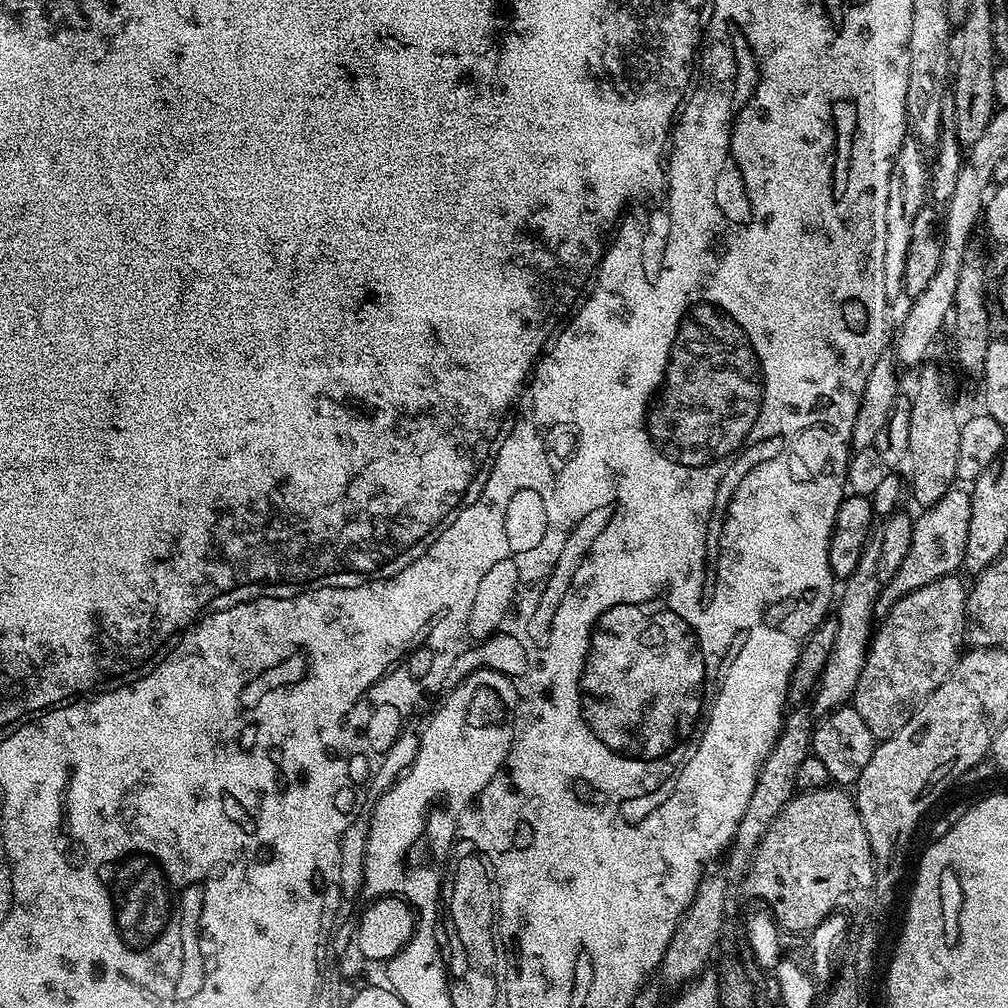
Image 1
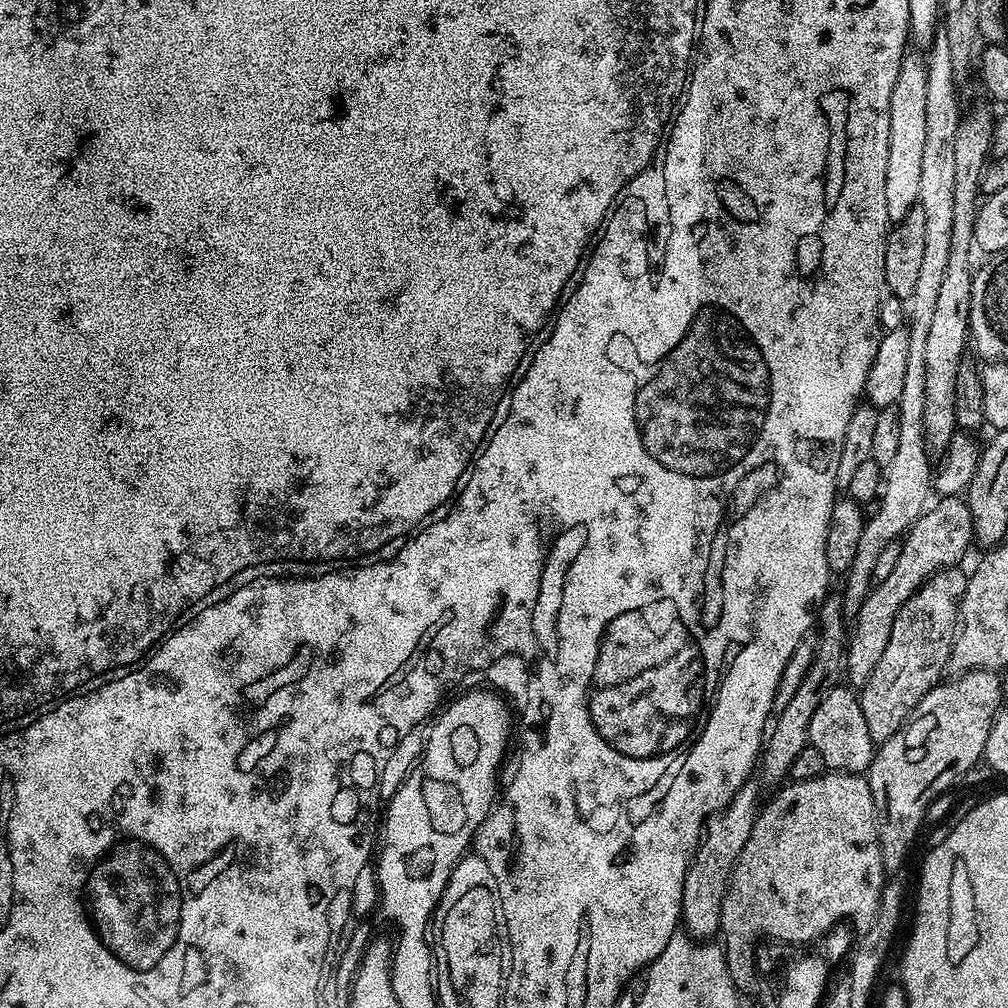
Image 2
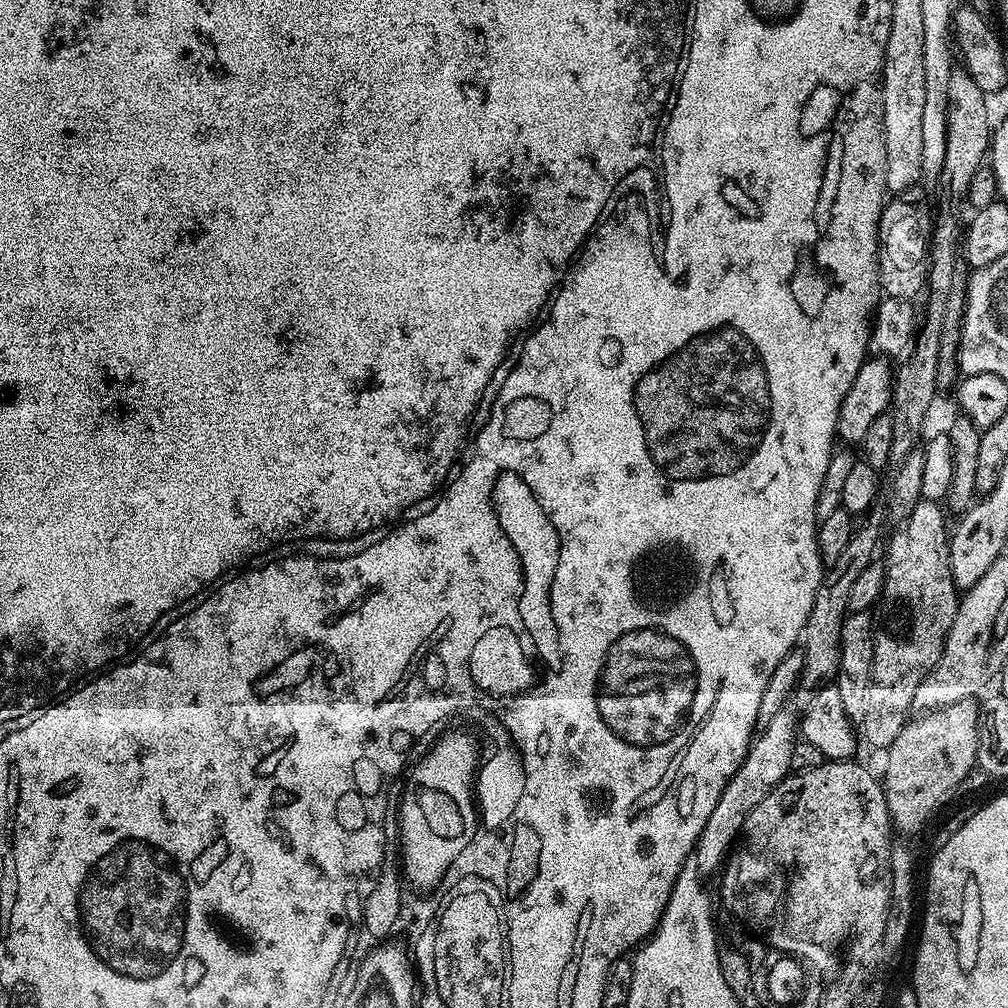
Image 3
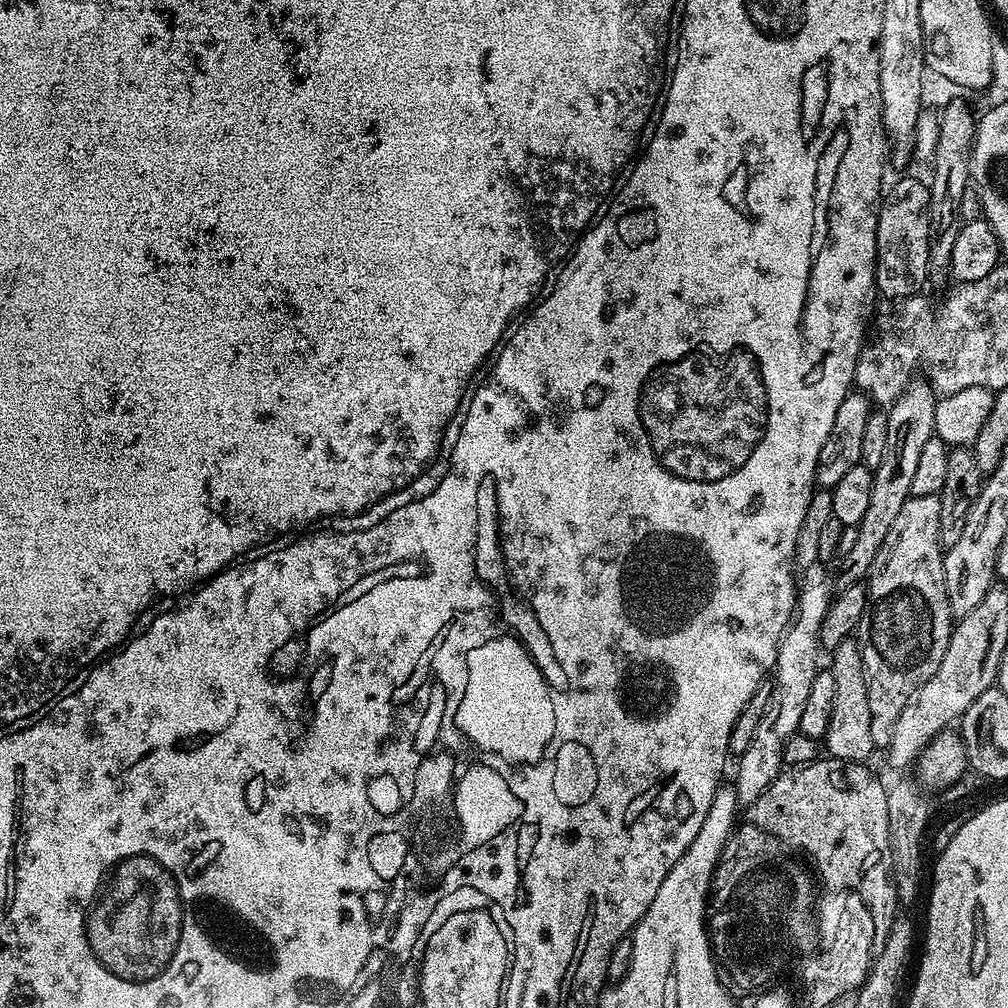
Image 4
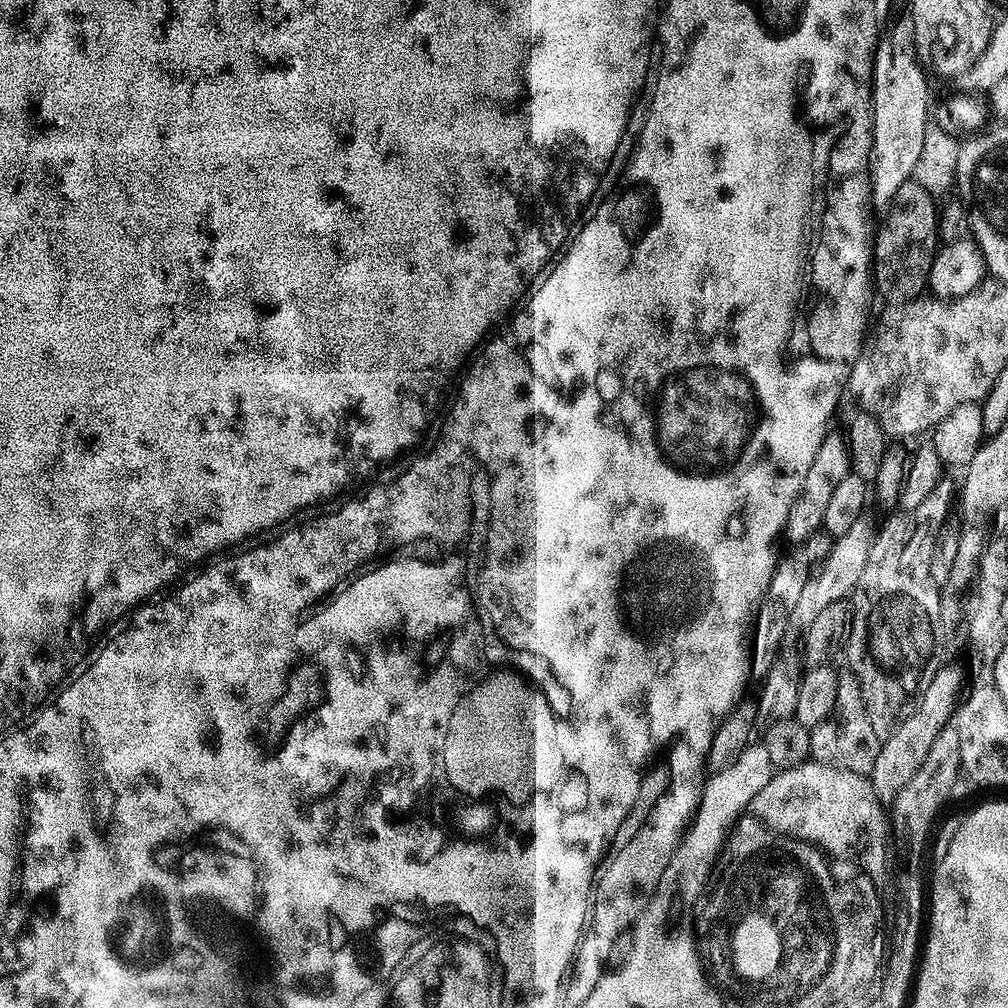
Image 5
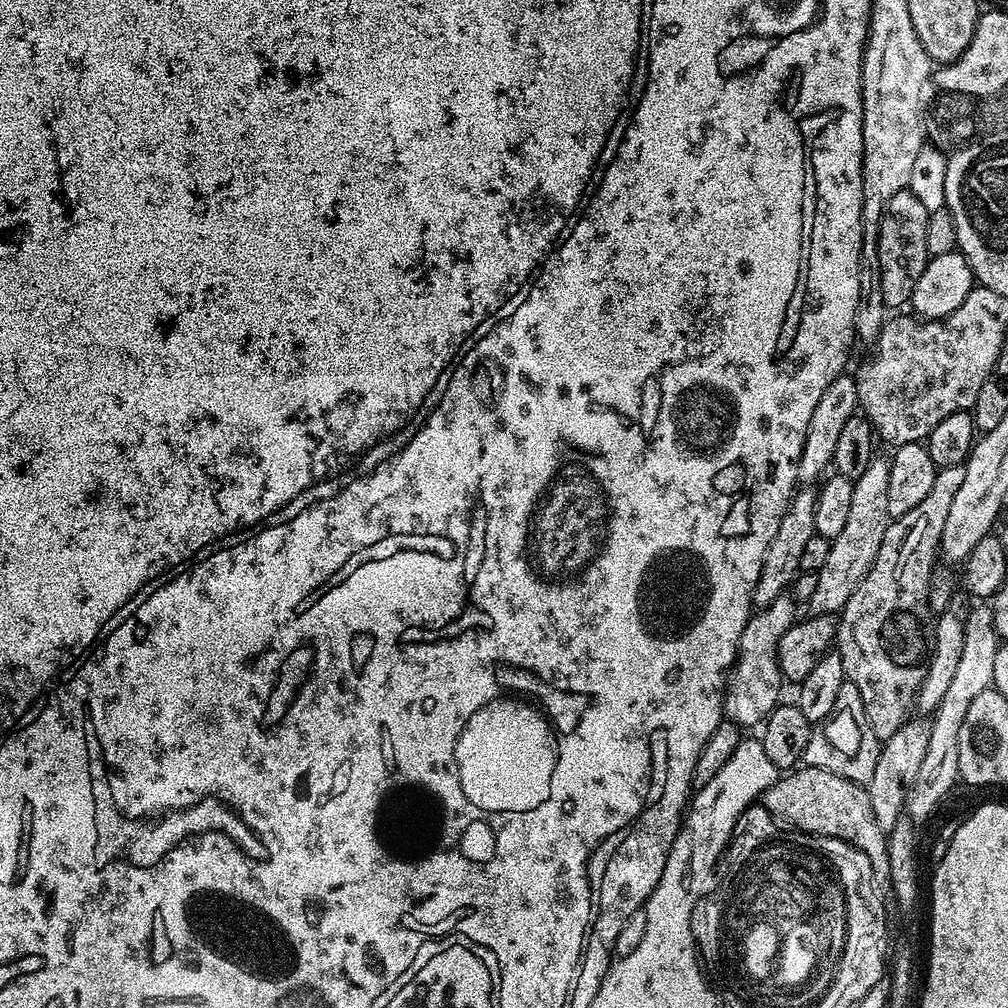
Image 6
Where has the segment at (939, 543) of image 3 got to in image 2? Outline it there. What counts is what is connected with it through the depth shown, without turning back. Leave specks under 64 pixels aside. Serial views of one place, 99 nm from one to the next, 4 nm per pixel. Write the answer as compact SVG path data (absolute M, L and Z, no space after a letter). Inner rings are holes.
M954 567L936 573L907 600L902 610L898 610L882 659L858 692L862 718L866 718L873 745L886 743L908 721L928 691L941 683L944 667L949 667L952 658L960 599L968 585L968 576L960 571L959 567Z

